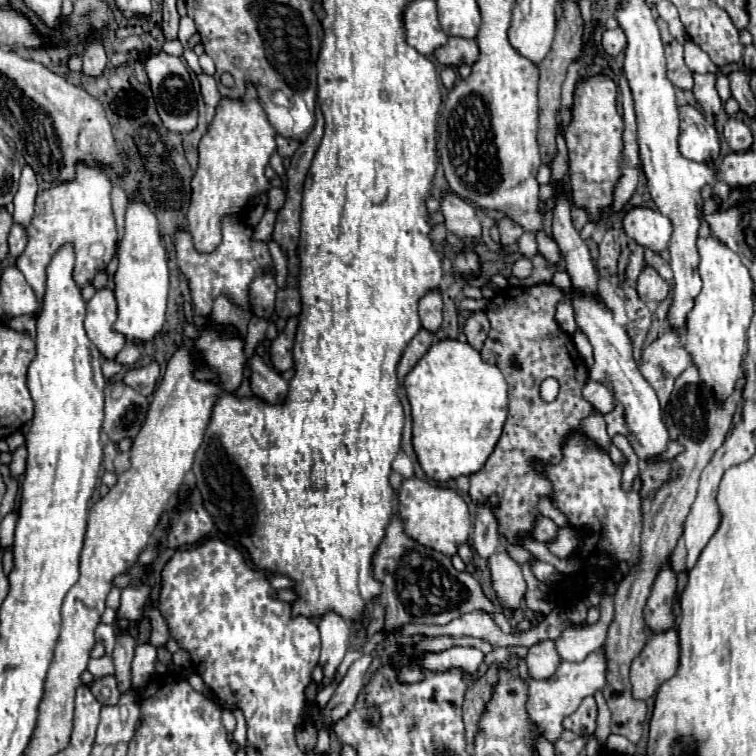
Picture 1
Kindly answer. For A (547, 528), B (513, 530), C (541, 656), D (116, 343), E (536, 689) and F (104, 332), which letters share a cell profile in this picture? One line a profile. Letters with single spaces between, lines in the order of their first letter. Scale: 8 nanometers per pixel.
A
B
C
D F
E

